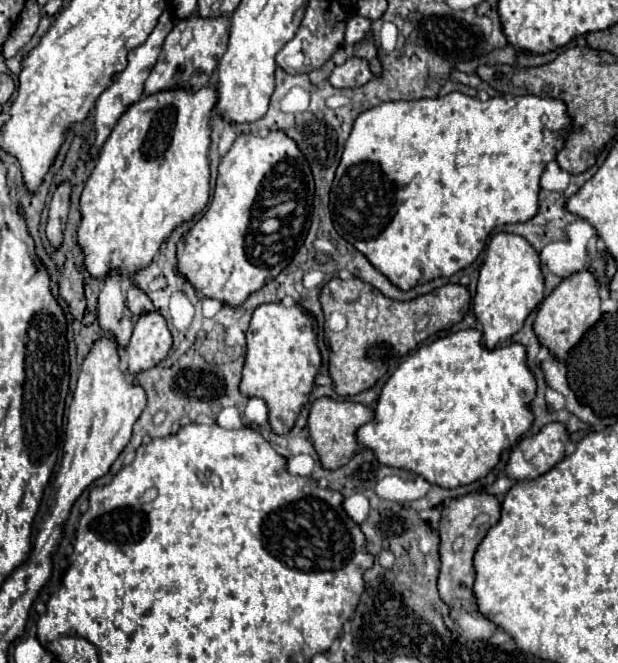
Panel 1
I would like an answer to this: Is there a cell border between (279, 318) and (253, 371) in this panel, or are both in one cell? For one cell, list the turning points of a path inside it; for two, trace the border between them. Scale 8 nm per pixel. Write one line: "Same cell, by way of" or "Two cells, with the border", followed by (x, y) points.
Same cell, by way of (286, 344), (264, 362), (255, 364)

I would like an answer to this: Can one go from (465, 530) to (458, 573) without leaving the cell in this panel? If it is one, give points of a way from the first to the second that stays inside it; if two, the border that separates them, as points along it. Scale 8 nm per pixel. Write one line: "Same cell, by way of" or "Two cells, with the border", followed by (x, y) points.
Same cell, by way of (465, 549)

